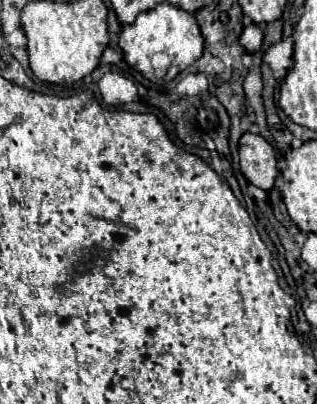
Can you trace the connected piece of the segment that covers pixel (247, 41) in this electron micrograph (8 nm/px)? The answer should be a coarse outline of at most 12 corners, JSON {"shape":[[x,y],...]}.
{"shape":[[255,23],[243,29],[239,41],[247,53],[261,47],[263,33]]}

